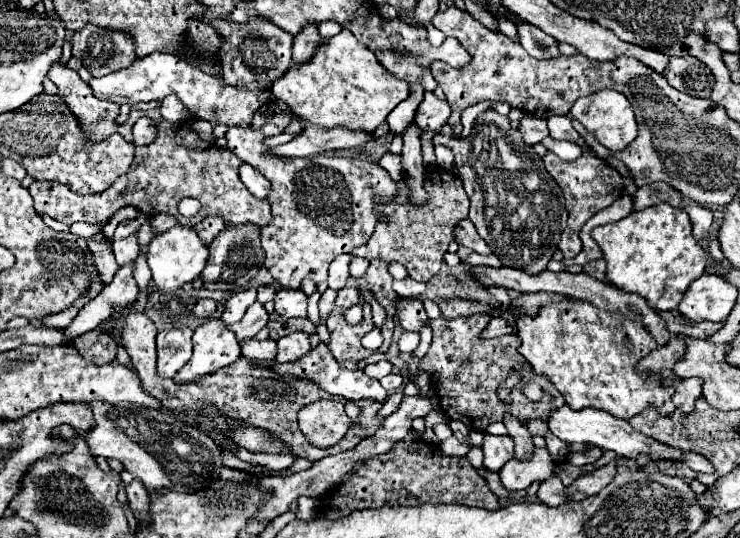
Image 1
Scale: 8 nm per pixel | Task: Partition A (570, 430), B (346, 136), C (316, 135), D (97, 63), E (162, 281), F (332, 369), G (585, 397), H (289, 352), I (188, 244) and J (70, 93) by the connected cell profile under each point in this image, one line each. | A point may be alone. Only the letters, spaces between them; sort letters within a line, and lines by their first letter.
A
B C
D
E I
F
G
H
J

